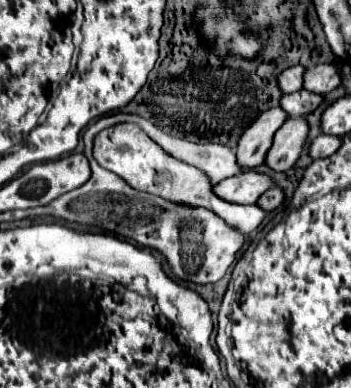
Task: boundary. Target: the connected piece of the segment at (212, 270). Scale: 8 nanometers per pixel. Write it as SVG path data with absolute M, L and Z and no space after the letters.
M117 112L117 114L109 114L109 116L99 118L83 134L85 156L89 158L91 172L93 172L89 182L77 190L71 190L69 194L63 194L61 198L53 200L49 206L41 206L41 208L33 208L33 210L23 212L23 218L53 216L53 218L81 224L81 226L95 226L95 228L107 230L115 236L135 240L137 244L141 244L145 248L153 248L153 250L161 252L167 258L171 272L183 282L193 282L199 286L219 282L225 276L225 272L231 268L231 264L235 262L235 256L237 256L237 252L245 240L243 234L225 226L225 222L209 210L185 208L179 204L165 202L153 194L133 190L117 174L101 168L91 156L93 138L101 130L105 130L113 124L119 124L119 122L135 122L143 130L157 130L157 126L153 126L149 120L137 118L135 114Z

